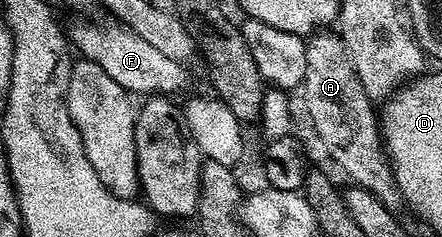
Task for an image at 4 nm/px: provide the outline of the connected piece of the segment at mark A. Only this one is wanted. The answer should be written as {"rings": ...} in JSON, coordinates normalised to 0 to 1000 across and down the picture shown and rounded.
{"rings":[[[753,131],[710,135],[690,181],[695,300],[690,304],[686,380],[690,376],[690,460],[699,473],[699,511],[708,523],[719,586],[735,608],[747,671],[799,759],[792,768],[805,793],[826,797],[839,823],[848,823],[848,840],[857,840],[857,857],[867,857],[867,873],[898,890],[898,878],[910,878],[912,865],[907,810],[898,797],[898,764],[889,751],[887,700],[867,633],[857,477],[848,456],[848,430],[835,414],[821,350],[812,342],[803,283],[794,283],[794,249],[785,232],[769,152],[760,135],[744,135]]]}

